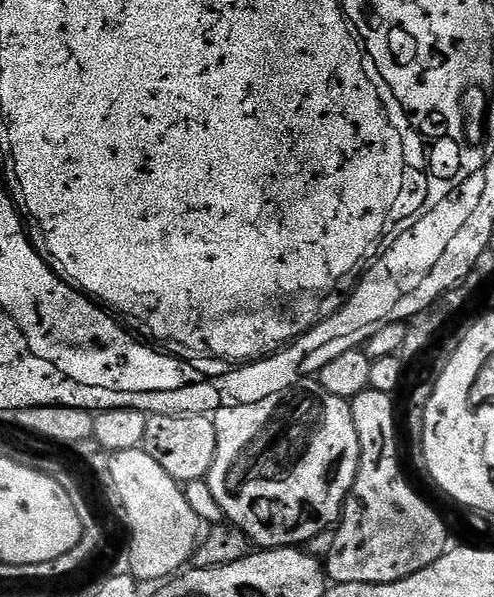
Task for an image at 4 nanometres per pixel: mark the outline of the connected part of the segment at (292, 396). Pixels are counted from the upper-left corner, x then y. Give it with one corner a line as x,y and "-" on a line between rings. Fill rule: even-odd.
299,382
280,390
280,394
272,394
260,402
252,402
235,408
220,408
213,413
212,419
216,426
216,458
212,462
208,477
212,498
216,498
216,502
220,502
223,517
233,527
239,528
250,540
251,545
262,550
306,546
309,540
316,539
321,532
329,533
337,525
342,518
342,509
346,499
350,497
350,492
354,488
354,479
358,473
358,463
360,462
360,442
347,401
336,398
336,394
328,394
328,390
324,390
316,382
310,382
310,384

